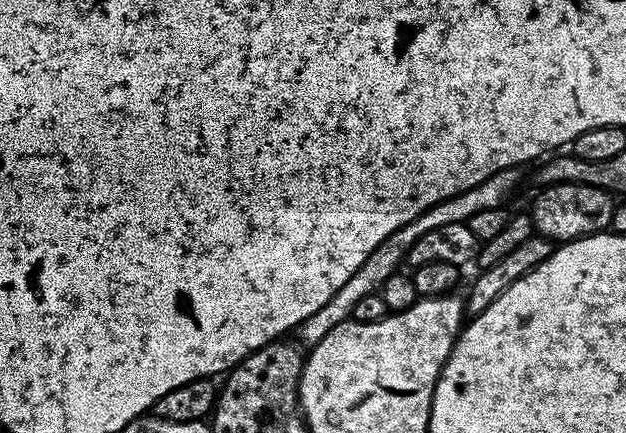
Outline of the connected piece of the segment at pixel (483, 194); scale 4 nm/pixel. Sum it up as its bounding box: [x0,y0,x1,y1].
[297,168,519,347]

